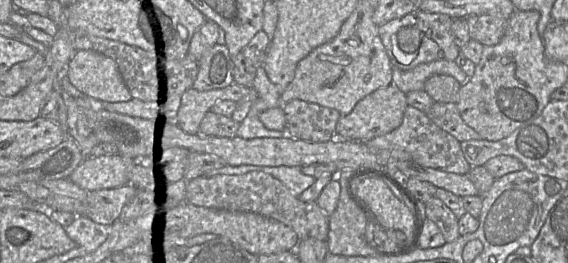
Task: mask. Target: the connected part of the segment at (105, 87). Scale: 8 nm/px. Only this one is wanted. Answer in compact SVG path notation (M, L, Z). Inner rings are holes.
M75 50L68 63L68 79L77 90L97 100L131 99L116 62L93 50Z

